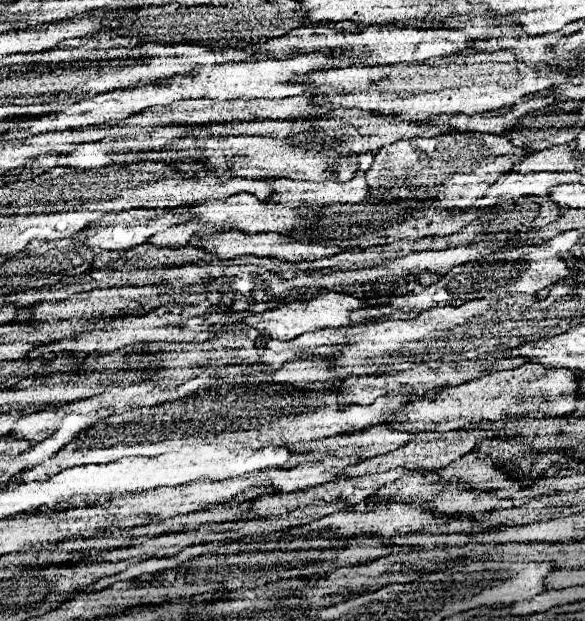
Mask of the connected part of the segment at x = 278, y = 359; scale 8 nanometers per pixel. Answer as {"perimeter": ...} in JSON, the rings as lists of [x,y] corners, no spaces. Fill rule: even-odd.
{"perimeter":[[[260,334],[258,338],[255,340],[256,347],[258,347],[261,352],[260,354],[262,356],[263,366],[267,366],[272,370],[277,370],[281,368],[282,365],[291,361],[292,359],[304,358],[304,357],[295,357],[295,355],[297,355],[297,352],[293,350],[286,350],[281,353],[275,353],[271,351],[266,347],[266,344],[269,341],[270,337],[265,335],[265,337],[267,337],[267,341],[263,343],[263,335],[265,334]]]}

